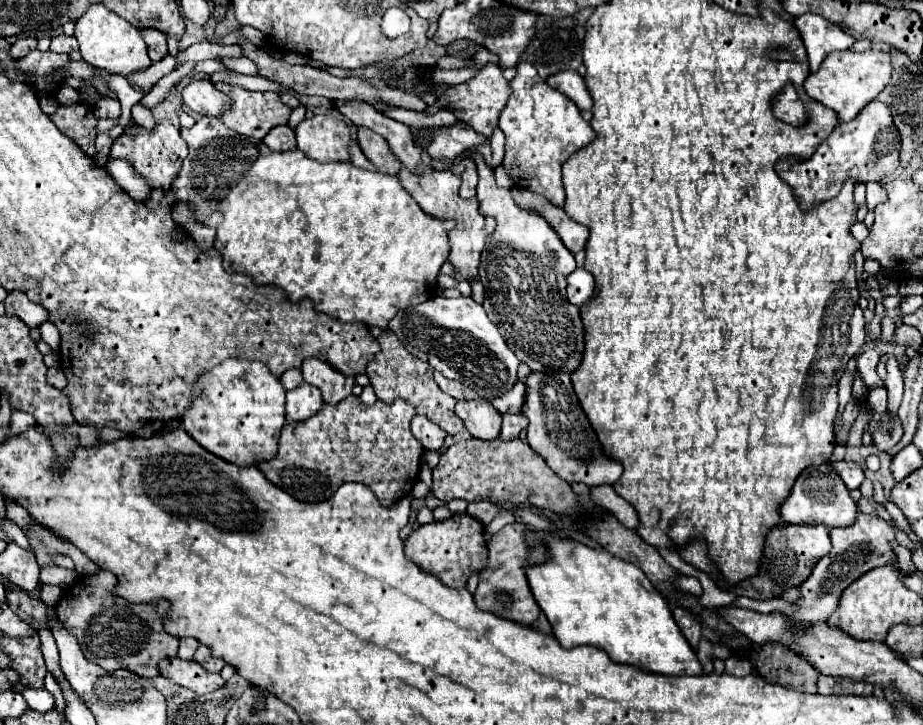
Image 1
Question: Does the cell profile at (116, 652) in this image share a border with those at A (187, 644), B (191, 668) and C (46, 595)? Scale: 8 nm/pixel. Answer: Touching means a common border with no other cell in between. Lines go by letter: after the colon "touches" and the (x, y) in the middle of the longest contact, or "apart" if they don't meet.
A: touches (178, 646)
B: touches (161, 660)
C: touches (60, 597)

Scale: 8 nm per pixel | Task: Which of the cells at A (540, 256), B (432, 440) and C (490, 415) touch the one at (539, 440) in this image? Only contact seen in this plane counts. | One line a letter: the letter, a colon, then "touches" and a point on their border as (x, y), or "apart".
A: touches (552, 371)
B: apart
C: apart

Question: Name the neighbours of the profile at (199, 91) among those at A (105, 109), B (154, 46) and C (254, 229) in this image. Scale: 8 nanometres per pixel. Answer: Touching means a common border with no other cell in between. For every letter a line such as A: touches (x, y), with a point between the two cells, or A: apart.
A: apart
B: apart
C: touches (210, 116)

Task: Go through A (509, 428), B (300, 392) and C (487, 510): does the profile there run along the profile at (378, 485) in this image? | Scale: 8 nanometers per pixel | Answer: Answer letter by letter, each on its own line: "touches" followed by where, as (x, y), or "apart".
A: apart
B: touches (309, 417)
C: apart

